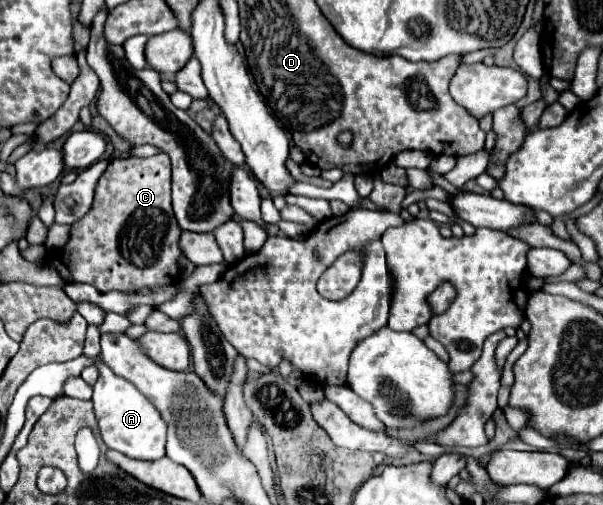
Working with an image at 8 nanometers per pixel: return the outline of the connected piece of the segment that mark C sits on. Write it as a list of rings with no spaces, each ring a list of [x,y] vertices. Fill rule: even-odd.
[[[162,152],[162,154],[156,154],[152,158],[128,158],[128,160],[112,160],[106,168],[106,172],[102,174],[102,178],[98,180],[98,186],[96,186],[96,196],[94,196],[94,202],[92,202],[92,208],[88,210],[86,216],[82,216],[82,220],[76,220],[72,224],[72,236],[70,236],[70,242],[58,250],[58,252],[52,252],[48,256],[48,262],[60,272],[62,280],[64,282],[88,282],[92,286],[96,286],[96,290],[100,292],[112,292],[112,290],[120,290],[120,292],[136,292],[140,288],[150,288],[150,286],[162,286],[162,284],[174,284],[180,280],[180,248],[178,248],[178,236],[182,234],[178,222],[174,220],[174,212],[172,212],[172,206],[170,206],[170,158]]]

